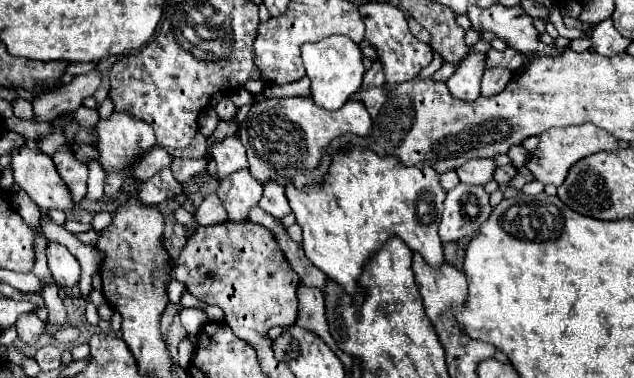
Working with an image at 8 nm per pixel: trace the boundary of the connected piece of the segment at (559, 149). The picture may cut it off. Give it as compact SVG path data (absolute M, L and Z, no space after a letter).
M588 123L578 125L578 127L550 129L550 131L546 131L546 133L540 135L540 145L538 145L536 151L532 153L532 157L530 157L530 161L526 163L526 167L532 169L536 181L540 181L540 183L544 183L544 185L552 183L552 185L558 187L558 185L562 185L562 181L564 181L568 169L570 169L576 161L580 161L582 157L592 155L592 153L596 153L596 151L614 151L614 149L618 149L616 137L612 137L610 133L604 133L602 129L598 129L598 127L594 127L594 125L588 125Z

